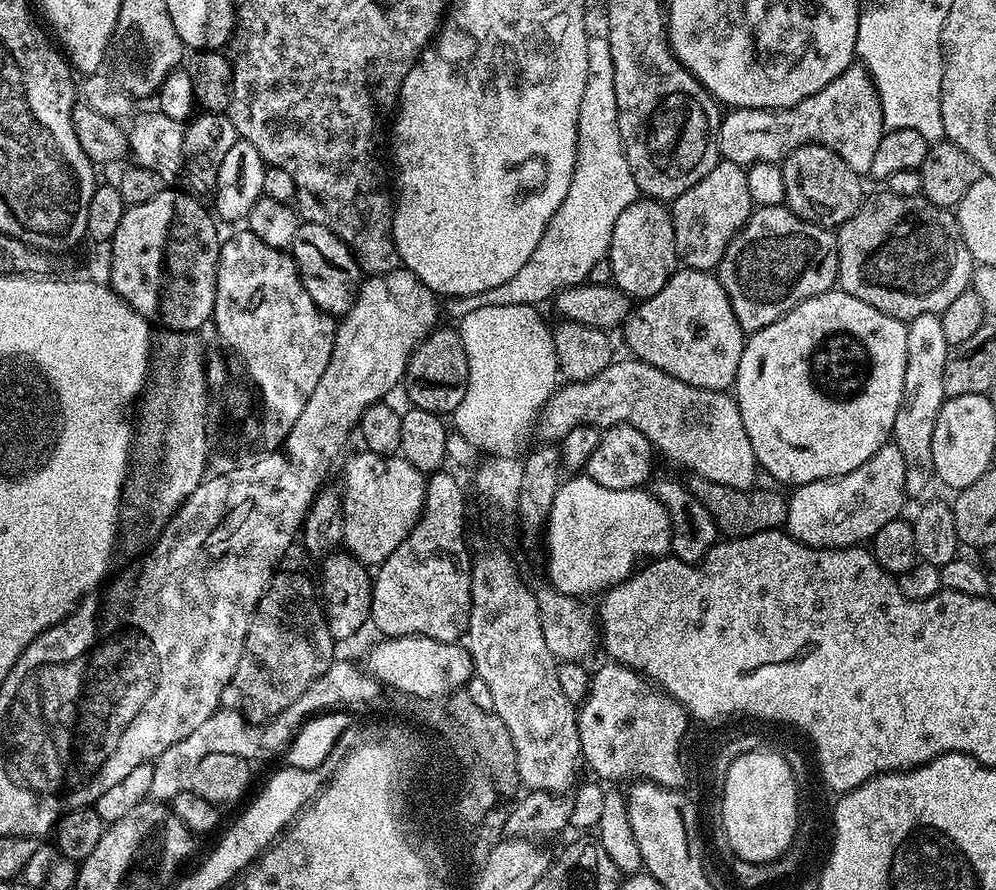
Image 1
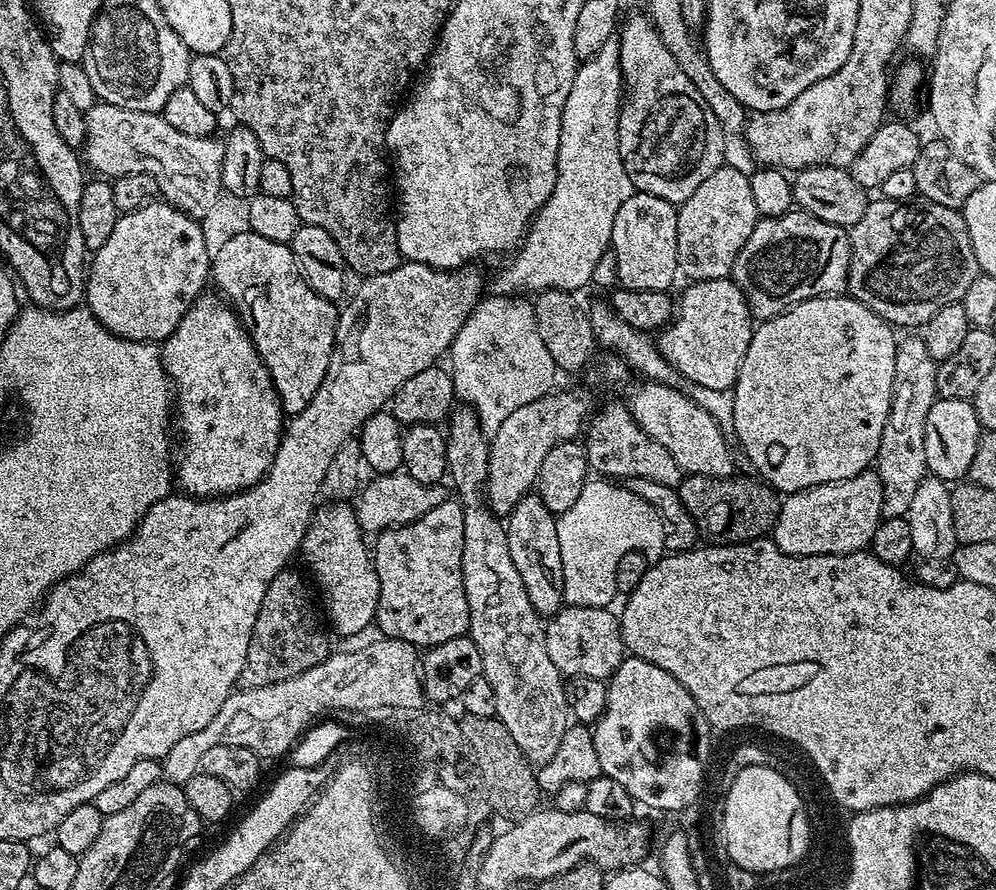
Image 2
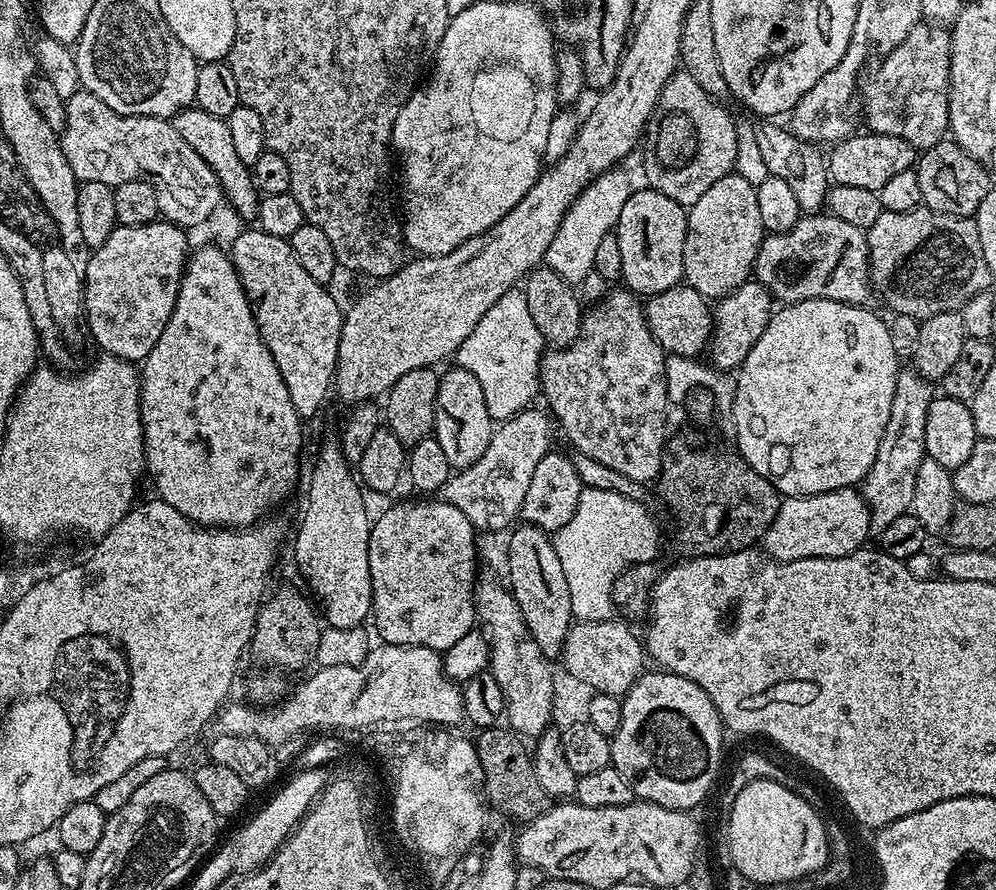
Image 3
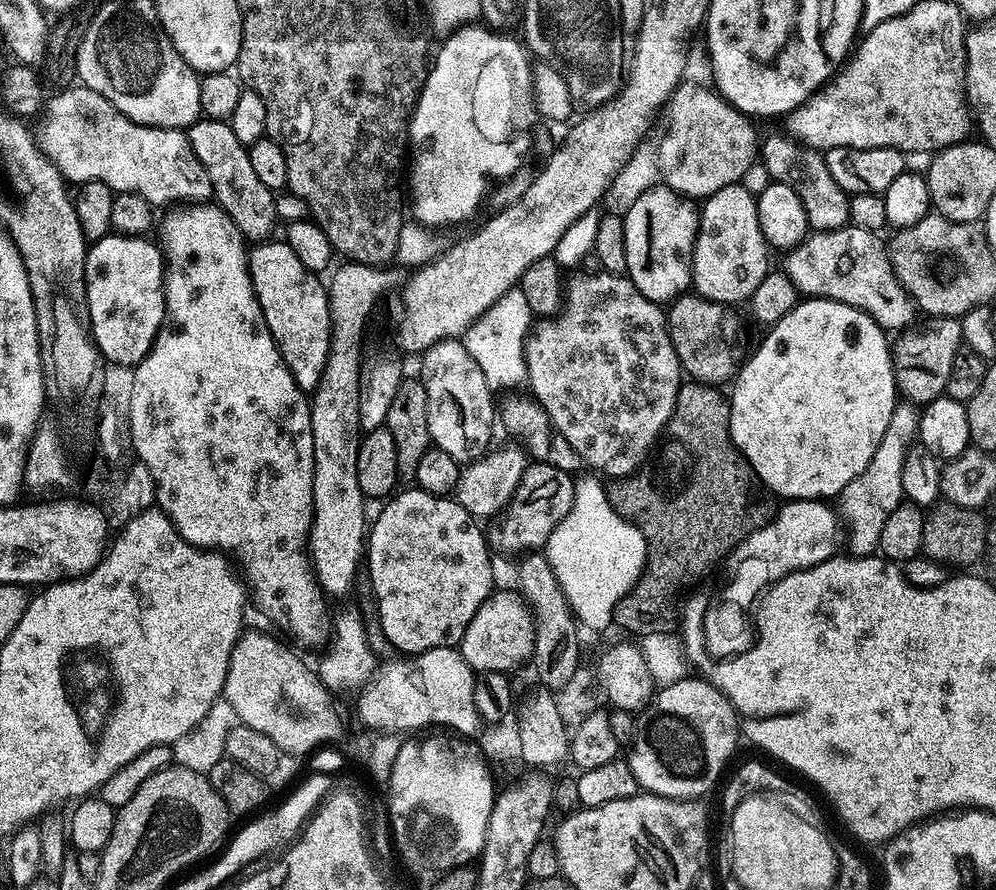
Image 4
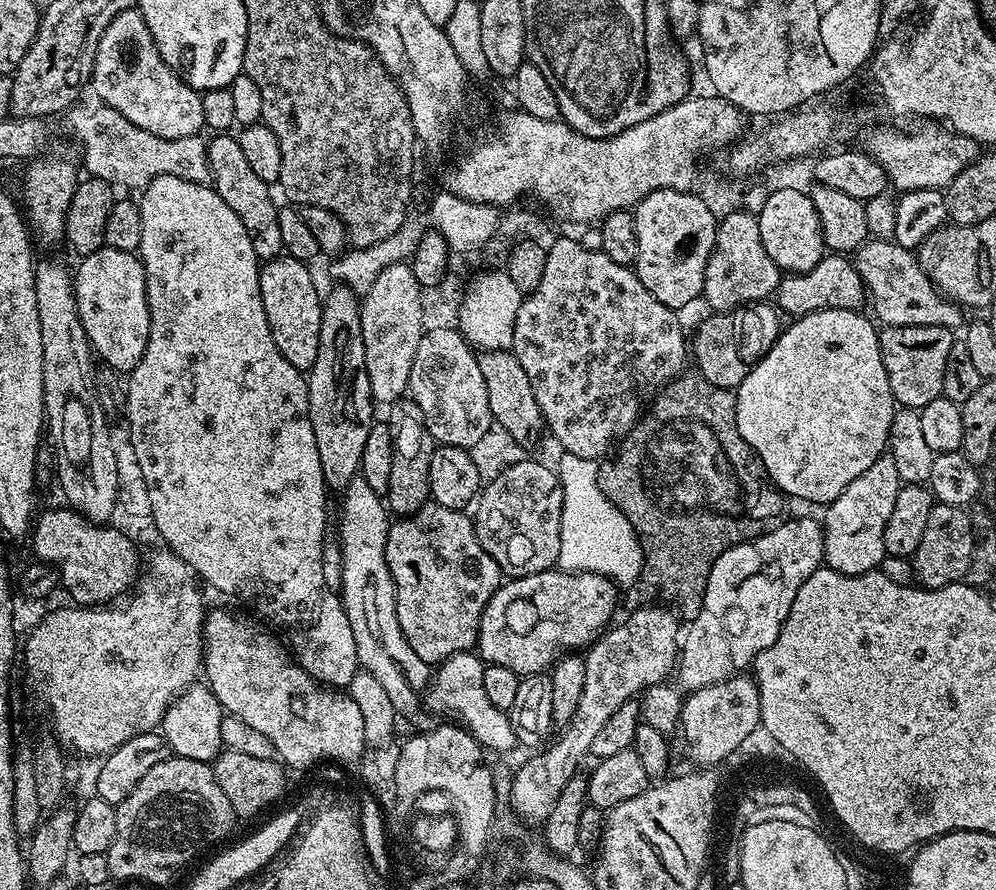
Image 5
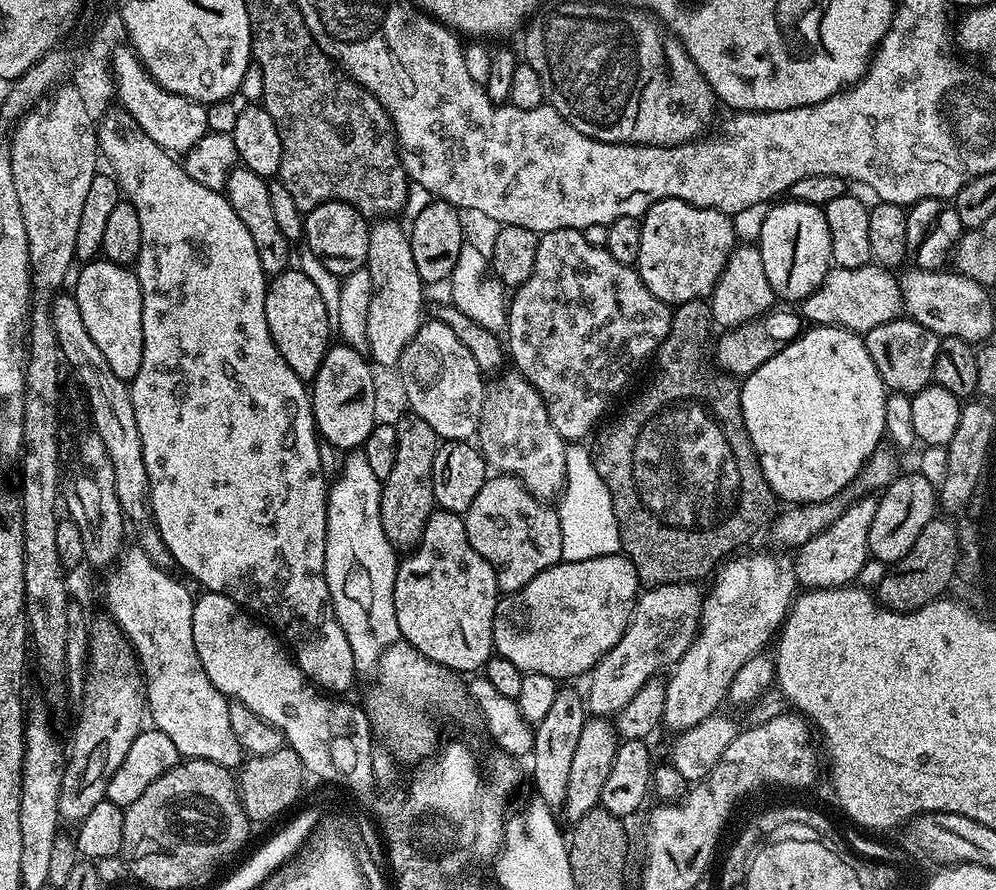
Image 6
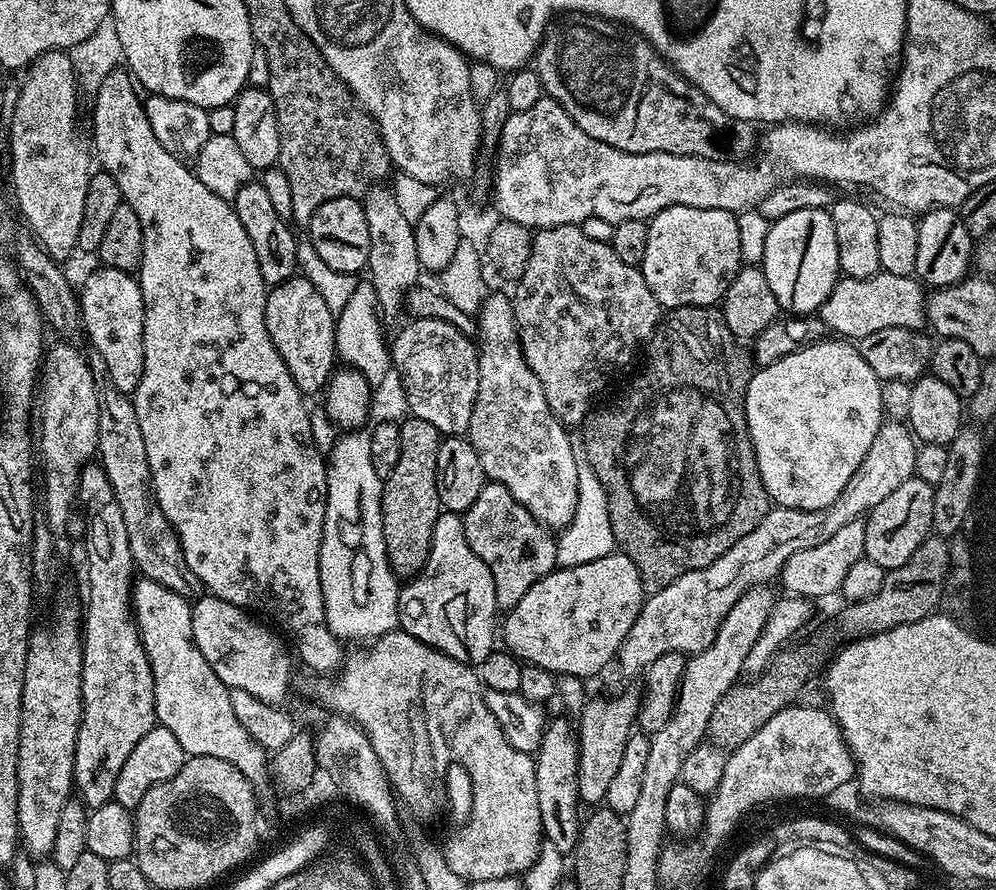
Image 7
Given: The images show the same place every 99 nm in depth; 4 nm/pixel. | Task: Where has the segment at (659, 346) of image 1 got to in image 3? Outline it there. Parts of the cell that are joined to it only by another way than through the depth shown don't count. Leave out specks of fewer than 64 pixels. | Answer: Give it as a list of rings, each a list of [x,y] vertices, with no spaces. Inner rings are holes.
[[[750,278],[745,284],[735,288],[729,296],[719,297],[715,301],[714,311],[711,313],[711,366],[724,372],[739,369],[746,358],[746,354],[750,354],[754,342],[758,342],[758,338],[762,338],[766,326],[772,321],[773,311],[774,298],[754,278]]]

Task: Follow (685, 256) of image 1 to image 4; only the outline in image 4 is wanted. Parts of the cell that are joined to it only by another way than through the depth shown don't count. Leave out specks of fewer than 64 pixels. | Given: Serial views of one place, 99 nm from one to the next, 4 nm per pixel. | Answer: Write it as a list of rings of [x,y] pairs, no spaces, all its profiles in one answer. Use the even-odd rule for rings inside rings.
[[[743,183],[722,186],[722,190],[703,201],[700,213],[700,229],[696,235],[696,245],[692,255],[692,288],[695,295],[715,304],[740,306],[740,303],[751,301],[754,290],[766,278],[770,271],[768,265],[768,252],[770,245],[768,239],[762,234],[762,226],[758,222],[758,206],[756,197],[744,189]]]

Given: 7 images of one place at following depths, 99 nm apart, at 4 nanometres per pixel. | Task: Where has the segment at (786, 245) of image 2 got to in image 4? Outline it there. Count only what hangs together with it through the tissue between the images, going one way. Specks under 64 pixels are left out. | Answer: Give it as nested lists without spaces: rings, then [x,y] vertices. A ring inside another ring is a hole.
[[[855,226],[839,228],[830,232],[812,232],[797,248],[791,249],[782,264],[782,271],[792,279],[792,283],[805,297],[822,300],[837,300],[843,304],[854,306],[858,310],[873,316],[876,323],[885,330],[903,330],[917,319],[916,301],[909,296],[900,284],[895,269],[892,268],[892,257],[889,249],[880,241],[881,237],[870,230],[862,230]]]

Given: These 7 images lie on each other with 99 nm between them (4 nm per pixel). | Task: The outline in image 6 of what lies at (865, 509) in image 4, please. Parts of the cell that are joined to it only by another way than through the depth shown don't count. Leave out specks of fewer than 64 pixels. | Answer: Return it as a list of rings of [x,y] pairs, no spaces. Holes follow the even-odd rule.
[[[872,494],[853,499],[838,519],[822,530],[822,534],[800,545],[794,563],[797,581],[805,589],[842,588],[851,585],[859,577],[862,566],[870,559],[868,539],[877,501],[877,497]]]

